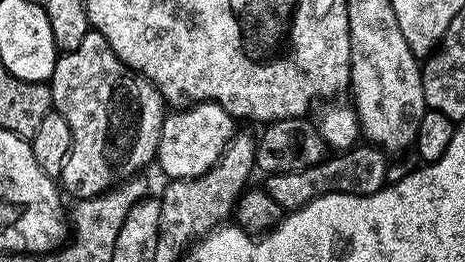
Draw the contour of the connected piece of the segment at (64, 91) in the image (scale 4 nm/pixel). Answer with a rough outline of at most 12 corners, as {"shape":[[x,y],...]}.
{"shape":[[91,31],[48,81],[87,200],[158,155],[164,101]]}

